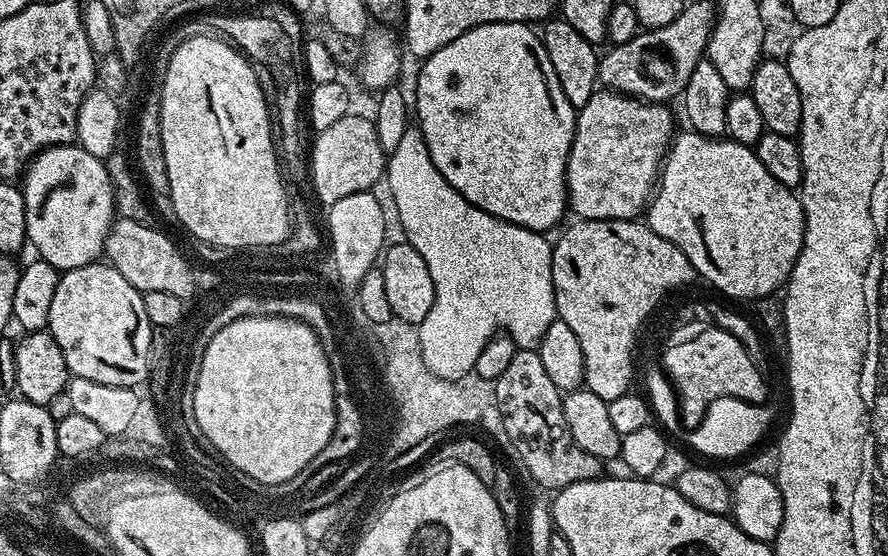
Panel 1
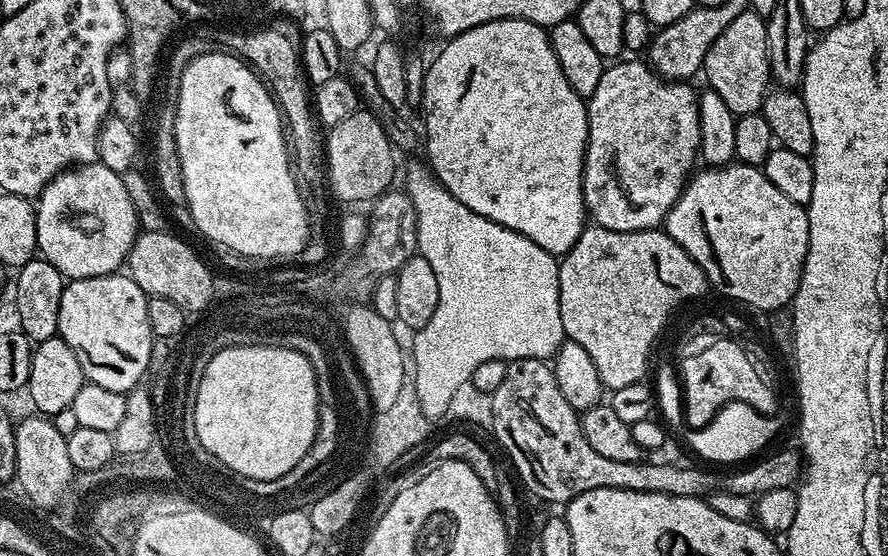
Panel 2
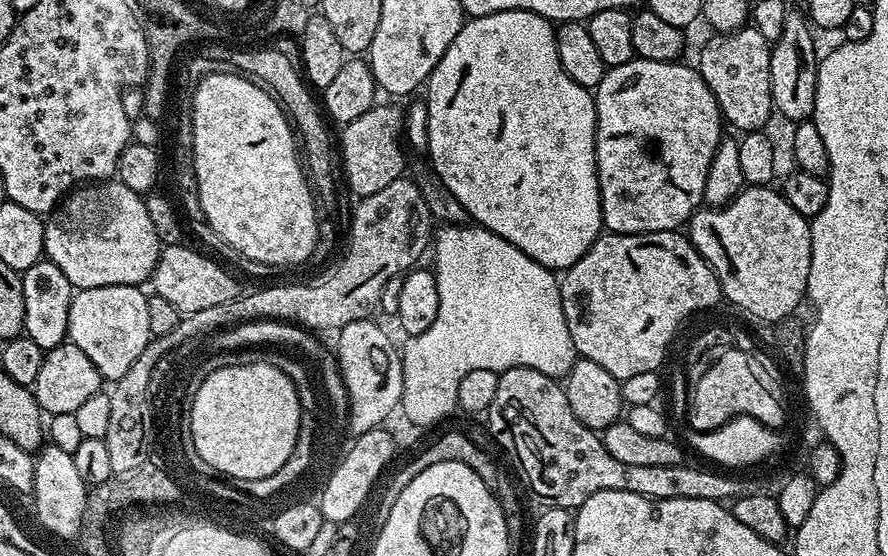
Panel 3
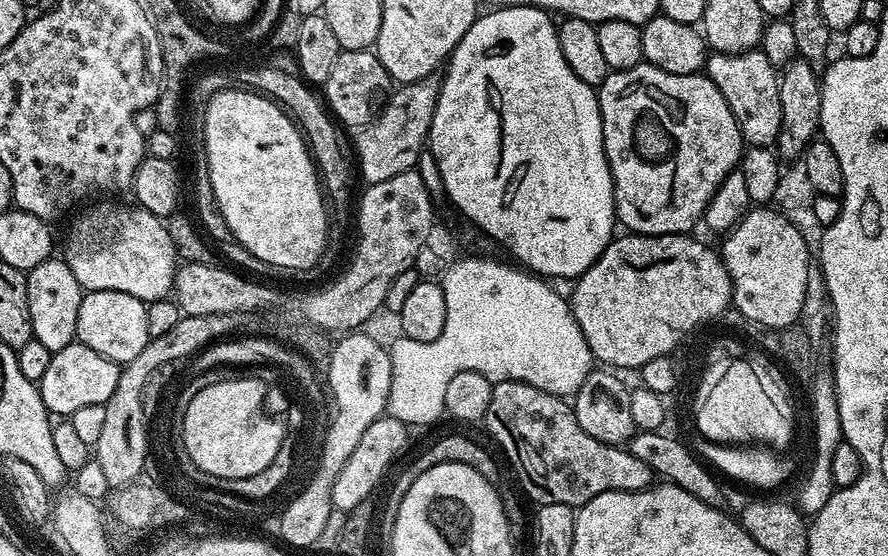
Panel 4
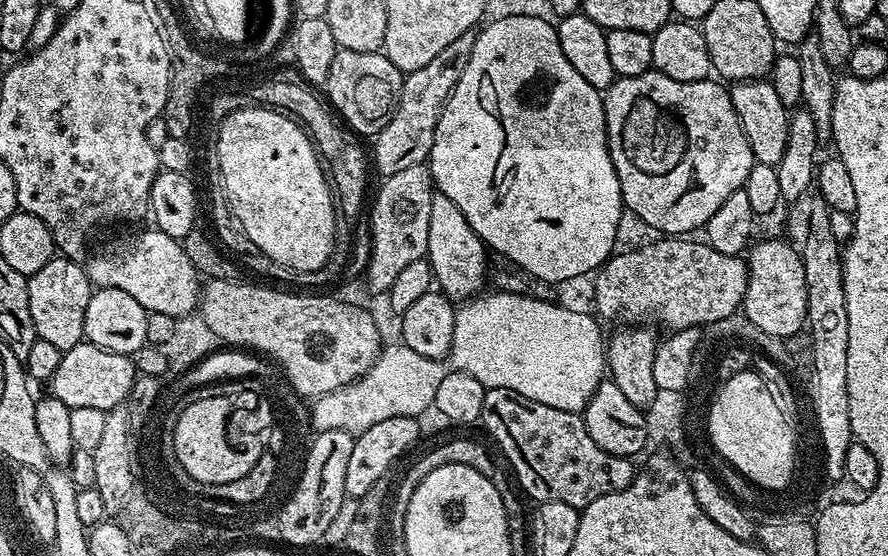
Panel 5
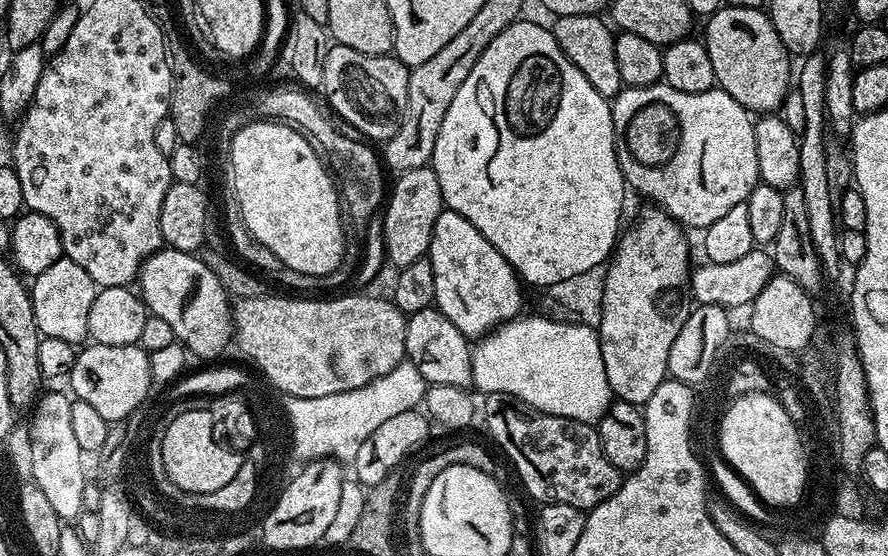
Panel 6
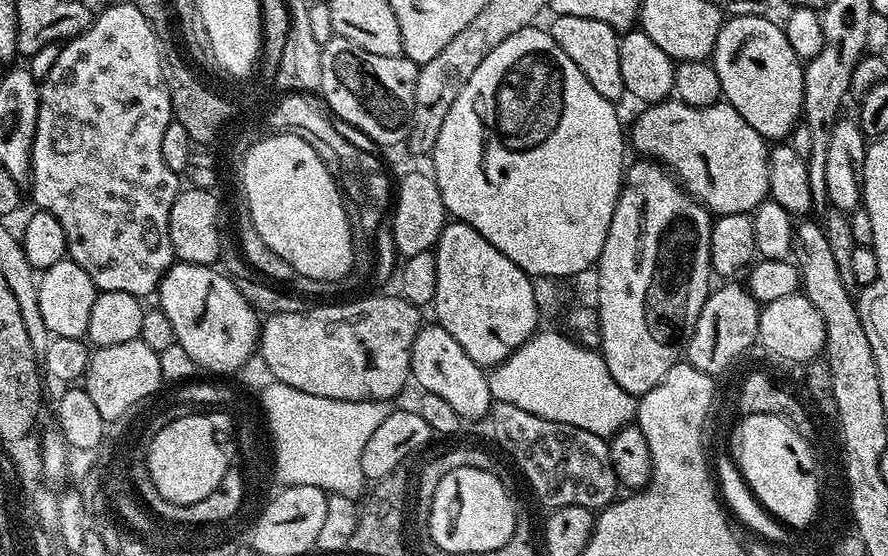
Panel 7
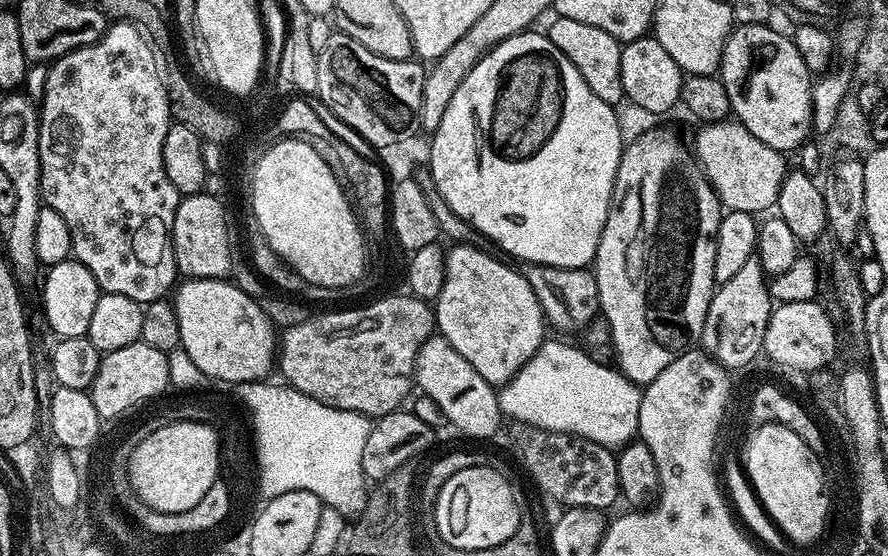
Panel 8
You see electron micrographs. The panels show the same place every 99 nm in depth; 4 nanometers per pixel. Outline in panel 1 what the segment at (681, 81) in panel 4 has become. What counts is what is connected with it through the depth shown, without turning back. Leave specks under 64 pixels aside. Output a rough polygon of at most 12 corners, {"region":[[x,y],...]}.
{"region":[[597,90],[576,114],[568,208],[647,209],[676,124],[667,103]]}

